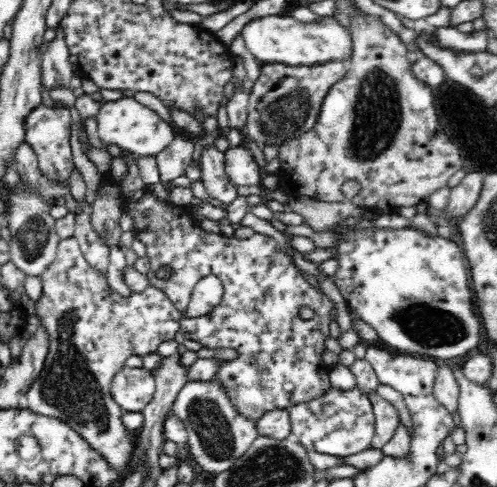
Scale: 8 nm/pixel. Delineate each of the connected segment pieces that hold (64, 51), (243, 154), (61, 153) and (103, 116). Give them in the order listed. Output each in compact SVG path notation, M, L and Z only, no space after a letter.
M58 27L54 40L48 42L41 54L41 85L50 90L60 85L68 86L73 78L69 46L65 32Z
M243 145L230 147L224 154L226 174L236 186L260 186L264 173L248 148Z
M40 103L23 120L23 131L25 142L30 144L38 158L42 174L49 180L57 180L62 184L69 185L71 173L75 168L71 152L71 111L66 106L48 108Z
M122 97L114 102L102 101L100 112L97 115L100 140L106 145L115 145L115 147L131 152L137 157L156 157L176 140L171 123L162 120L154 110L142 106L133 97Z

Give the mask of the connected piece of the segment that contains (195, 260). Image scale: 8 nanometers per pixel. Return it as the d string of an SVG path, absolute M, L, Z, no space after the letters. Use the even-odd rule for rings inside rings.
M147 191L138 200L125 198L121 210L129 212L134 221L134 233L145 246L146 255L151 262L151 269L147 273L151 288L158 287L164 290L178 310L186 312L194 287L201 278L214 275L223 282L223 301L203 317L184 316L179 331L186 339L195 340L205 348L232 348L237 351L239 357L232 361L224 361L215 378L220 378L221 382L228 386L233 402L246 418L256 421L270 410L289 409L295 403L306 402L322 394L331 386L329 372L332 367L324 364L322 354L325 351L325 340L330 334L330 322L335 319L337 311L329 297L308 283L291 256L275 239L257 233L248 240L234 235L226 237L208 234L198 226L188 207L174 205L169 200L160 200ZM160 268L172 268L172 276L168 280L158 278L156 272ZM302 306L314 310L312 320L302 320L298 316Z

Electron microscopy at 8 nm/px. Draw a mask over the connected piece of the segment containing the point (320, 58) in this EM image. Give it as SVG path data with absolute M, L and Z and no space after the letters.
M284 14L278 16L260 16L260 18L254 18L254 20L246 22L240 32L248 52L251 52L261 64L285 62L290 66L300 66L302 64L310 66L311 63L326 62L330 58L343 58L346 55L352 56L353 42L351 33L348 33L344 27L336 23L336 19L332 19L332 17L322 17L318 18L317 21L304 23Z

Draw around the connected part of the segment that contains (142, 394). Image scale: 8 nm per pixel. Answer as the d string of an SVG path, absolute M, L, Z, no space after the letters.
M124 366L112 378L109 393L118 408L141 412L154 396L154 375L144 368Z

